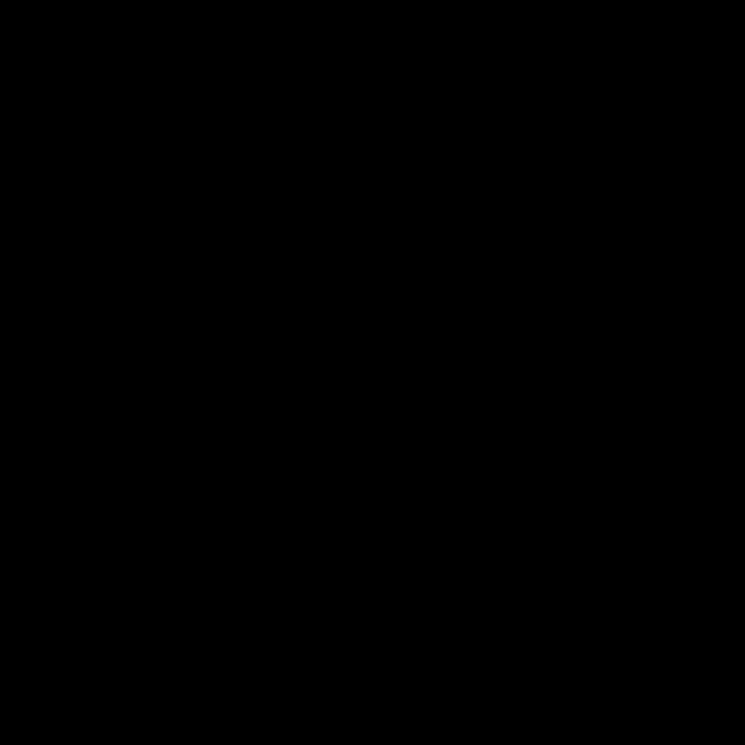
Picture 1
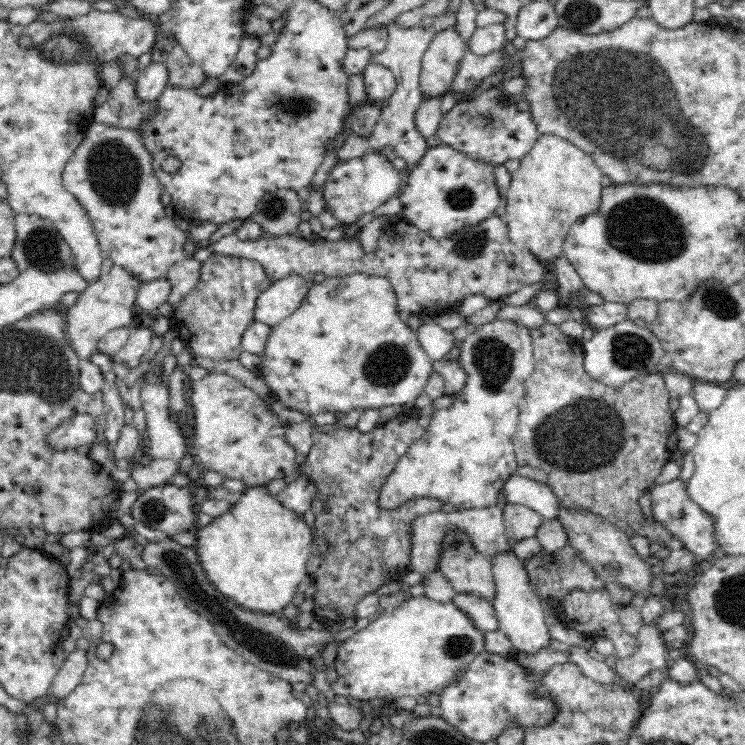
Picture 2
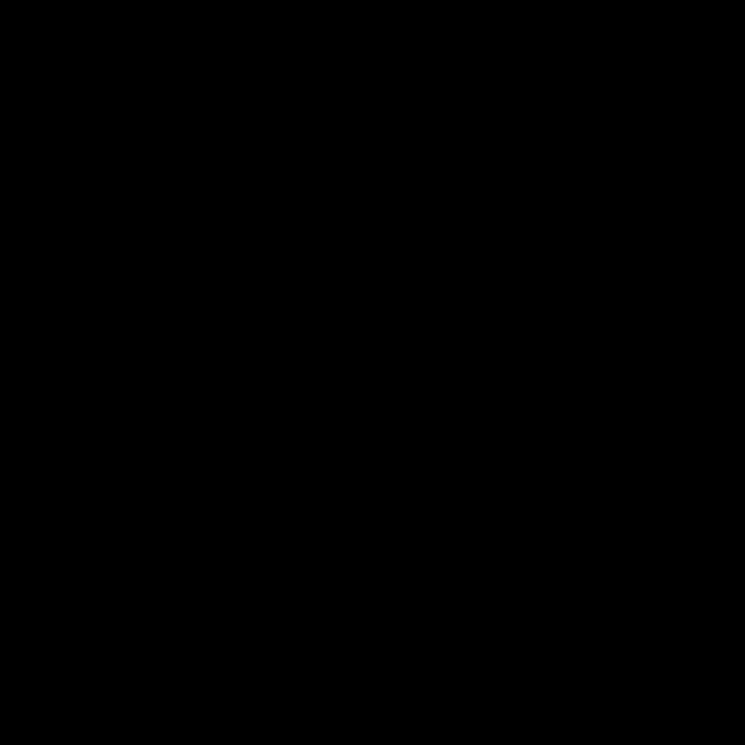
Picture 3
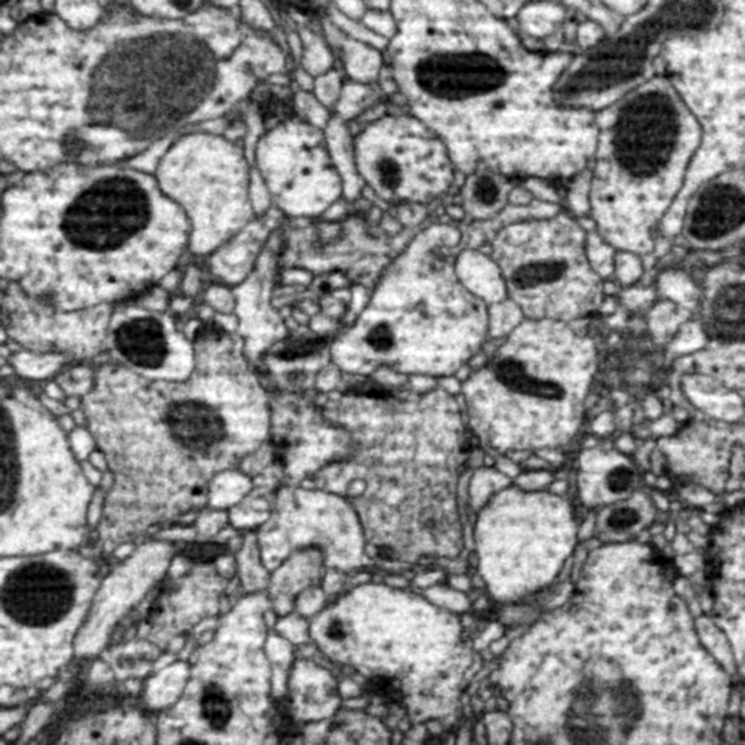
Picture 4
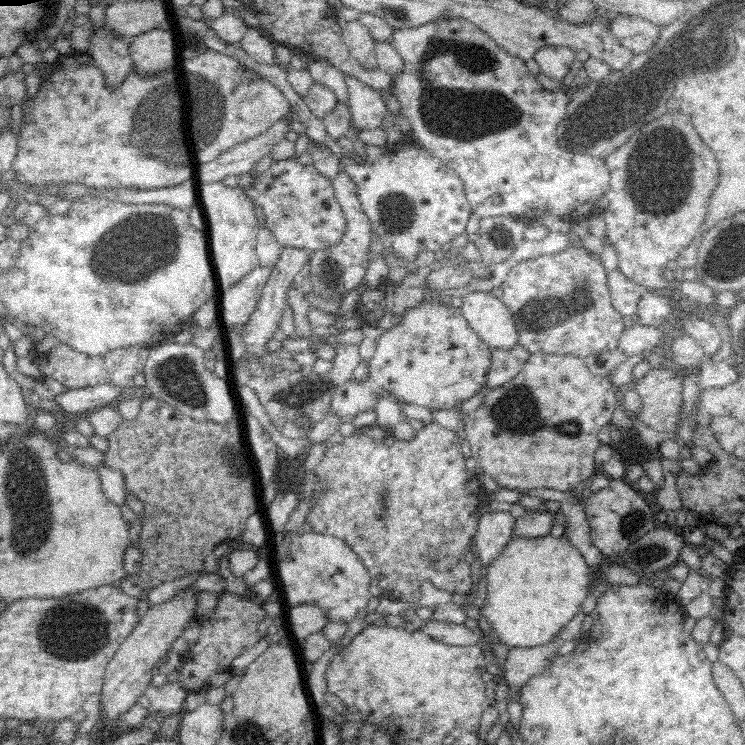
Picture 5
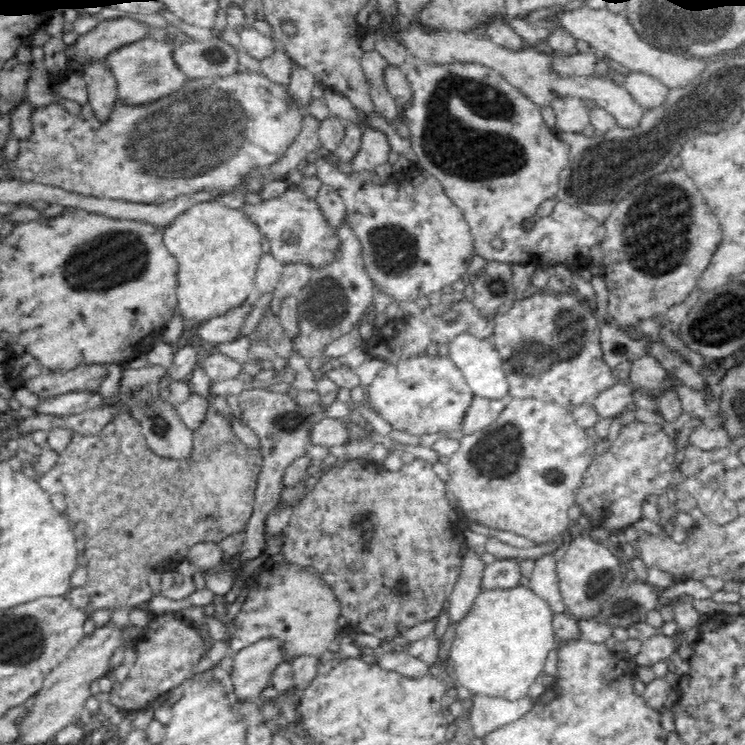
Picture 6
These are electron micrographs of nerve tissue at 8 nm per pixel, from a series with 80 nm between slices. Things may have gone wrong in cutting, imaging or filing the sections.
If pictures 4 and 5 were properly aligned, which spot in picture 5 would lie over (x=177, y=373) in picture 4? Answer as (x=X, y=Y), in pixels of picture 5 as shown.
(x=210, y=408)

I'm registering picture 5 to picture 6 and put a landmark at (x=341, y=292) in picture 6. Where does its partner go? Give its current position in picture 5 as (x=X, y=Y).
(x=347, y=263)

